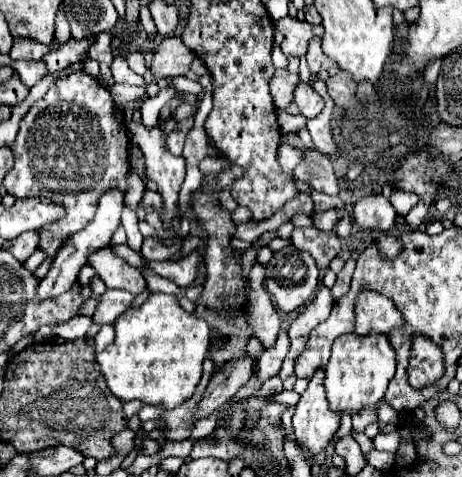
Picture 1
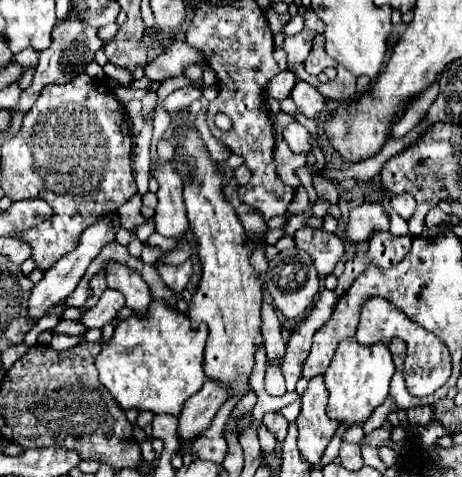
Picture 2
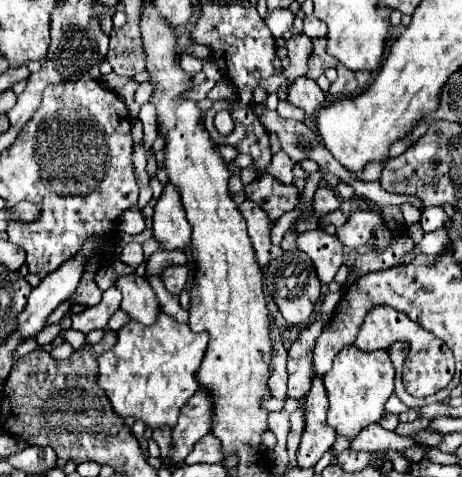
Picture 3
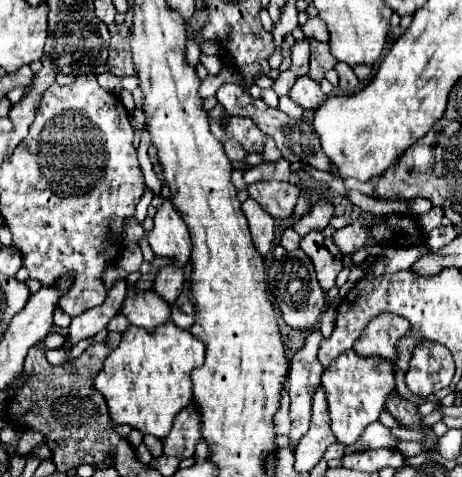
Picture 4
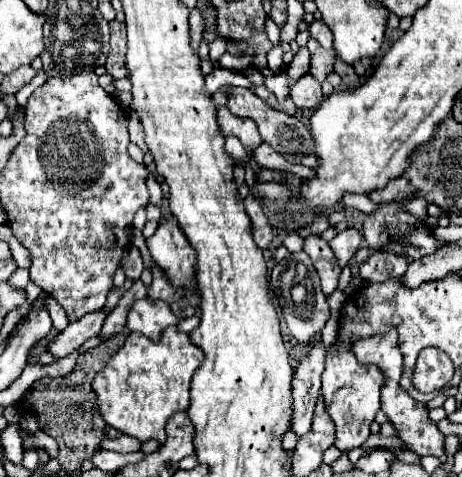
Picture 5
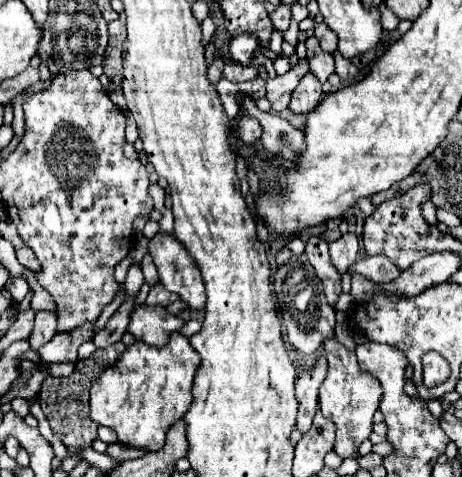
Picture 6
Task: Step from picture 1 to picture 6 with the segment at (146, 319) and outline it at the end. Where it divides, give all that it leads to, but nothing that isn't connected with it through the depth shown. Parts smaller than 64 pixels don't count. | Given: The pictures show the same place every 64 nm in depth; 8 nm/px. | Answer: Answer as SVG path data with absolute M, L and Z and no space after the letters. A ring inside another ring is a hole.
M174 332L164 348L136 342L128 346L118 364L102 372L90 388L90 418L116 432L118 442L130 448L156 452L164 446L166 430L180 420L192 404L192 380L200 364L188 338Z

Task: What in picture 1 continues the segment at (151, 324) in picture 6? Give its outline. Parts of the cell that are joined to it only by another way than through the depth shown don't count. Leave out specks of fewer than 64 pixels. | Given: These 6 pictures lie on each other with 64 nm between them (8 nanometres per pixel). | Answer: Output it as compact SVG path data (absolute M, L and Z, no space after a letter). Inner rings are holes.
M108 246L94 252L88 258L88 264L96 270L96 274L106 282L108 288L120 288L130 292L134 298L144 292L146 280L140 270L128 266L122 258L118 258Z

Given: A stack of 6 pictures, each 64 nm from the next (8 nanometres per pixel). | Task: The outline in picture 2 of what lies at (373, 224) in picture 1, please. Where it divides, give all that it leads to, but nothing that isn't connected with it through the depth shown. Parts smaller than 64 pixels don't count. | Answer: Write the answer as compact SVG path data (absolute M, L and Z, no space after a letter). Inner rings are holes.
M360 204L350 210L350 218L344 230L344 236L350 244L368 242L374 232L388 230L388 216L384 214L382 204Z

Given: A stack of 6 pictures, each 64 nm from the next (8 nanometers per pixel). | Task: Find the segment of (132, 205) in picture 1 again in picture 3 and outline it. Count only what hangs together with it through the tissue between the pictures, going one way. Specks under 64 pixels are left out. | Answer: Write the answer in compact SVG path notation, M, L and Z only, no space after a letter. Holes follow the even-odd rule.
M130 208L120 216L118 230L124 234L130 234L130 236L140 234L144 230L144 216L138 212L138 208Z

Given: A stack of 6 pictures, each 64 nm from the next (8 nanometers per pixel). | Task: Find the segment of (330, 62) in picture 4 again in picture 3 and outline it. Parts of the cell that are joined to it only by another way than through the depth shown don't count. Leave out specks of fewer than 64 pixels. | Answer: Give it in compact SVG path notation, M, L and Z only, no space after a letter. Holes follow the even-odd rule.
M316 38L314 40L314 52L312 52L310 60L308 60L308 66L310 66L310 70L308 70L306 76L314 78L314 80L320 78L326 68L336 68L338 66L338 60L332 58L332 56L328 56L328 52L326 52L326 40L324 38Z

